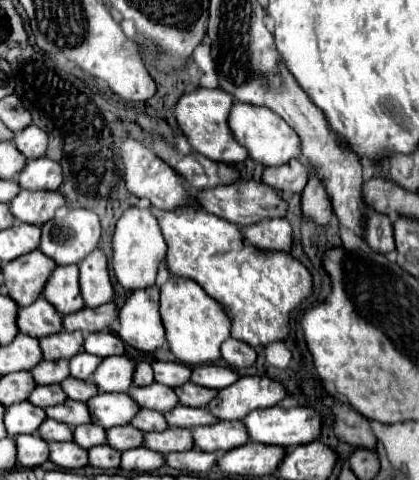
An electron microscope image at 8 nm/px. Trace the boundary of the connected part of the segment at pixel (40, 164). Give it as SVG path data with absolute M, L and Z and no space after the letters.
M47 156L27 160L23 172L19 172L19 186L29 190L57 190L63 182L61 166Z

